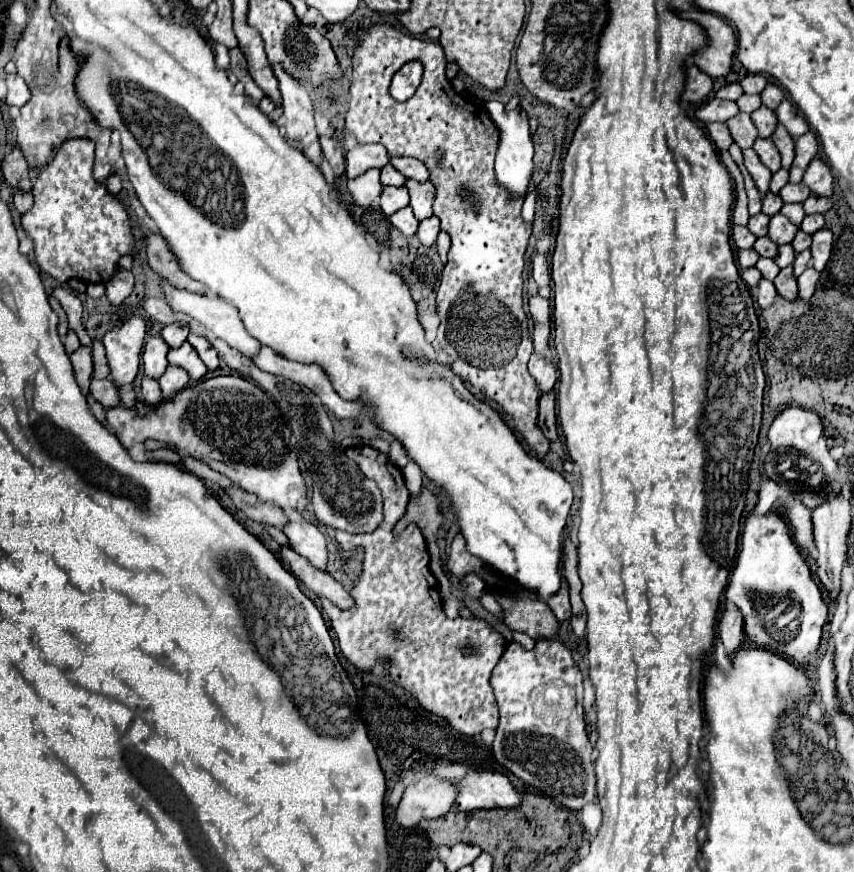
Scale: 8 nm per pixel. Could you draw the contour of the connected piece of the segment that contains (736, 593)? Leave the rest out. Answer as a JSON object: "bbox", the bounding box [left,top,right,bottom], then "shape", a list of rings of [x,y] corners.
{"bbox":[718,509,828,665],"shape":[[[772,509],[764,515],[756,515],[754,511],[748,513],[724,595],[728,601],[718,619],[718,635],[726,653],[734,653],[740,647],[740,639],[746,631],[748,639],[756,647],[780,653],[798,665],[806,665],[810,661],[812,653],[820,645],[828,605],[822,601],[822,593],[812,581],[808,561],[794,543],[790,529],[778,511]]]}

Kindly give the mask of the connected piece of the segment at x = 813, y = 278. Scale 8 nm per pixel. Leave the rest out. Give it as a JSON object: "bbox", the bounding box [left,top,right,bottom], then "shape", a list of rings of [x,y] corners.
{"bbox":[796,267,820,299],"shape":[[[808,267],[796,281],[798,281],[798,299],[810,299],[814,289],[816,289],[816,283],[818,283],[818,277],[820,273],[814,269],[814,267]]]}

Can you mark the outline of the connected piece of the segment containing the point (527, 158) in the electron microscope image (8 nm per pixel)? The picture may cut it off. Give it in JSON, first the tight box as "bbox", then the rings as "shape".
{"bbox":[486,101,534,197],"shape":[[[488,101],[486,109],[488,109],[492,123],[496,125],[496,129],[500,133],[498,151],[496,151],[496,177],[514,197],[520,193],[526,193],[528,181],[532,177],[532,155],[534,155],[534,145],[532,145],[532,137],[528,131],[526,111],[522,107],[506,111],[502,101]]]}

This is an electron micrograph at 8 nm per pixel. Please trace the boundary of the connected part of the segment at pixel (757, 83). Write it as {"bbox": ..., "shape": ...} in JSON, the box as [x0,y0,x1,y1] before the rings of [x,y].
{"bbox":[740,75,766,95],"shape":[[[746,75],[742,81],[740,81],[740,85],[742,85],[742,89],[744,89],[744,93],[746,95],[756,95],[756,93],[760,93],[764,87],[766,87],[766,79],[762,77],[762,75]]]}

